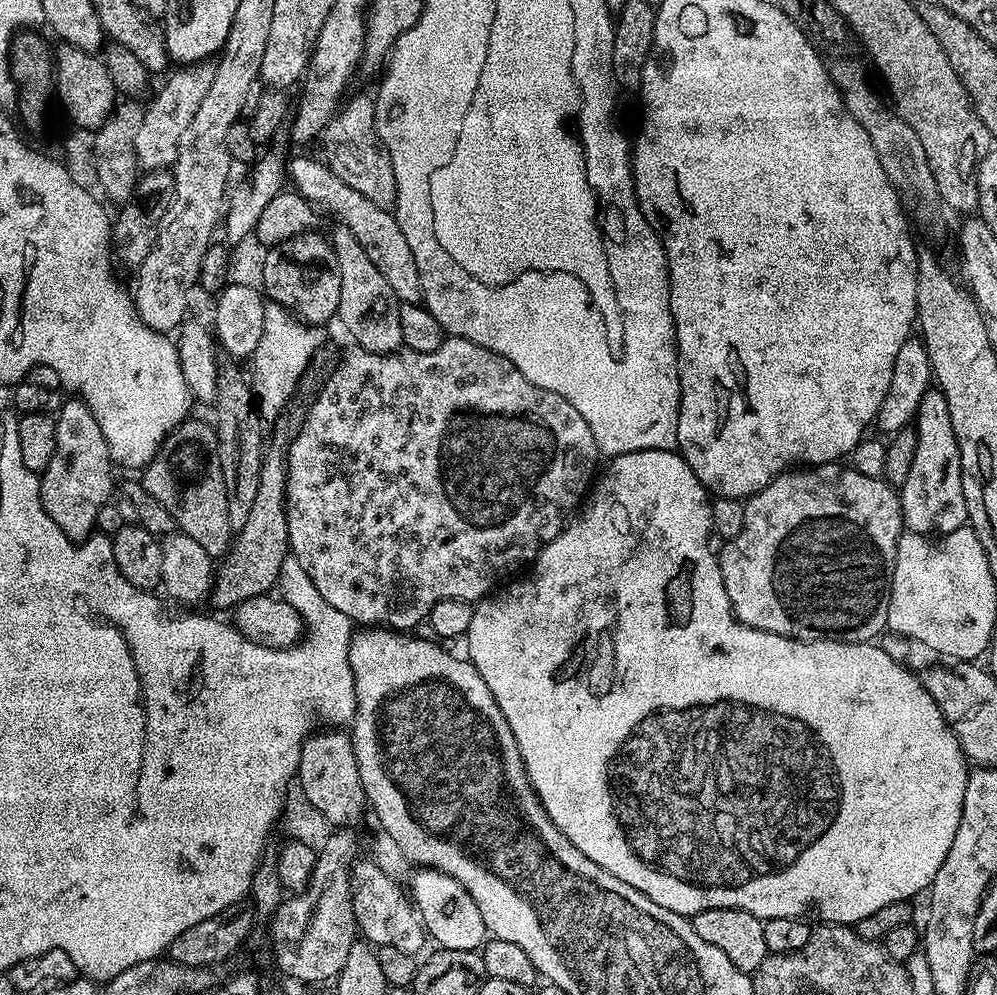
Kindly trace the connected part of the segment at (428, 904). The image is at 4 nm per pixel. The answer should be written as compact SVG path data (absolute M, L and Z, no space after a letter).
M420 868L412 876L412 892L410 899L420 917L424 931L432 936L441 948L450 950L477 951L485 943L486 933L482 914L478 914L478 906L474 906L474 898L464 892L464 888L455 880L433 868Z

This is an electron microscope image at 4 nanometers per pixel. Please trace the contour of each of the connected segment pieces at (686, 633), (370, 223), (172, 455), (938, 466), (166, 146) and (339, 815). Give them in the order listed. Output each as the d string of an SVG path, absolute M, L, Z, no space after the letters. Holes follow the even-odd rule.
M657 448L638 450L630 454L613 456L607 463L608 469L605 472L603 469L599 473L598 479L591 485L591 495L583 501L579 511L536 555L534 561L536 572L516 578L521 580L513 579L505 583L499 590L493 591L479 601L473 607L470 630L466 637L467 659L472 661L478 674L482 674L482 682L490 686L490 694L494 694L494 702L498 702L498 710L502 710L506 722L510 722L510 730L514 734L514 742L518 742L518 750L526 766L528 780L532 784L532 789L536 791L536 797L540 799L546 814L554 822L554 826L558 826L558 830L562 830L562 834L566 834L566 838L570 838L570 842L574 842L574 846L578 846L578 850L582 850L582 854L586 854L590 862L602 866L602 870L614 874L614 878L622 878L626 886L634 886L634 890L646 894L650 902L658 902L658 906L666 906L666 910L674 910L680 916L689 918L697 916L702 910L733 908L746 910L763 921L770 918L817 916L817 921L825 924L855 926L862 918L870 918L874 910L882 910L882 906L890 906L890 902L911 901L912 896L918 895L923 888L924 891L931 889L932 880L938 874L938 866L946 862L946 854L950 854L950 842L954 842L954 834L958 834L958 822L962 818L962 802L966 794L970 761L960 749L958 738L952 733L952 725L946 722L942 710L938 710L934 698L930 698L930 694L916 677L916 673L908 671L905 665L892 660L890 654L886 654L886 650L882 650L876 642L847 644L837 640L791 640L785 636L770 634L741 624L732 615L730 598L722 582L717 553L714 548L712 552L711 546L708 545L708 536L713 535L710 493L702 486L702 482L698 482L694 470L690 470L690 466L680 457L679 451Z
M300 156L287 165L287 179L294 183L295 191L313 205L325 208L328 212L336 212L336 220L344 224L354 234L354 238L366 250L366 255L378 270L382 270L382 278L390 282L390 290L403 303L419 304L422 297L420 294L420 279L418 278L418 266L414 263L414 253L410 251L410 245L402 234L402 226L398 226L395 215L389 209L370 202L370 198L362 198L358 190L346 186L338 174L329 168L323 159L307 160ZM321 204L321 205L320 205Z
M183 420L160 444L156 456L142 472L146 491L154 494L174 518L177 529L185 532L206 554L220 558L234 543L230 513L226 507L226 478L222 478L222 462L218 458L215 427L204 420Z
M929 390L916 410L916 453L910 474L899 489L900 509L909 532L923 536L953 532L968 524L966 498L962 494L960 451L950 422L950 410L943 392Z
M212 62L181 67L176 70L180 72L173 71L167 77L169 80L157 90L156 97L150 102L147 101L144 117L134 140L136 162L141 169L168 170L176 163L182 134L186 134L186 126L194 122L194 114L198 114L198 106L202 106L202 98L206 98L210 82L214 82L215 69L216 65Z
M344 730L313 731L300 747L298 769L299 791L311 806L320 810L333 826L352 826L366 812L362 774L358 774L358 758L354 758L352 737Z

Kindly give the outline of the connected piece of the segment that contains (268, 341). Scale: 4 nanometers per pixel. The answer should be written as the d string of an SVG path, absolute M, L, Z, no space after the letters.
M267 303L264 308L266 314L262 339L258 348L250 358L252 372L253 401L263 423L274 421L291 400L300 378L309 366L312 356L322 344L323 329L317 325L306 325L289 309L280 304Z

